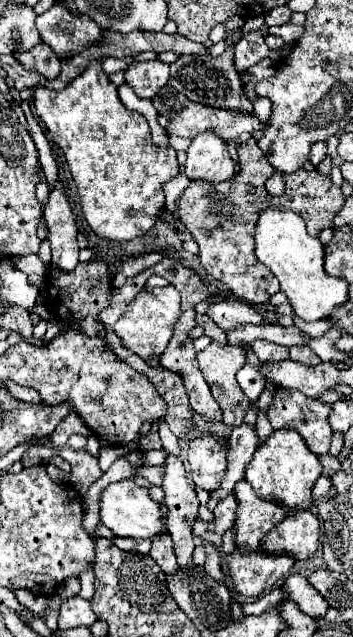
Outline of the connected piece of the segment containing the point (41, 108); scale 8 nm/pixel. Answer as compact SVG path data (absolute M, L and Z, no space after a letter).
M101 60L91 62L91 66L77 80L73 80L69 88L61 92L37 86L33 94L33 114L41 120L53 142L65 154L89 228L99 238L115 242L133 240L147 234L153 228L157 216L165 210L163 186L179 172L177 154L173 146L157 148L153 144L147 120L143 120L139 112L131 112L121 104L117 96L117 86L111 84L107 74L101 70Z

